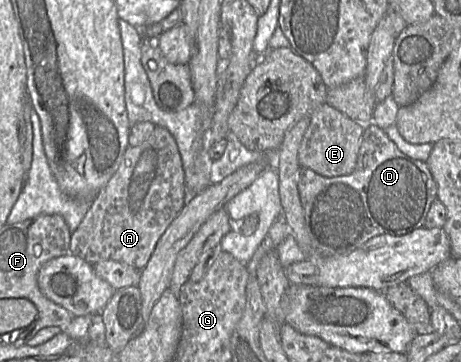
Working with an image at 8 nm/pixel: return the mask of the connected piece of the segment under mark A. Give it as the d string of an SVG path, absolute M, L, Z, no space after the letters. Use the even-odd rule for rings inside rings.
M155 126L151 135L140 145L127 148L119 168L97 193L83 220L71 233L69 253L92 265L113 260L141 271L147 265L158 240L184 205L184 171L177 143L166 128Z

